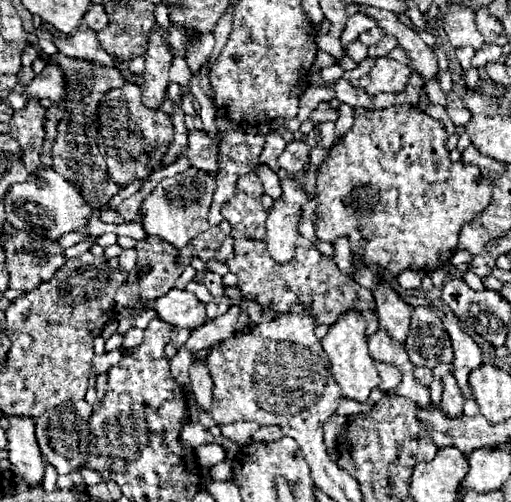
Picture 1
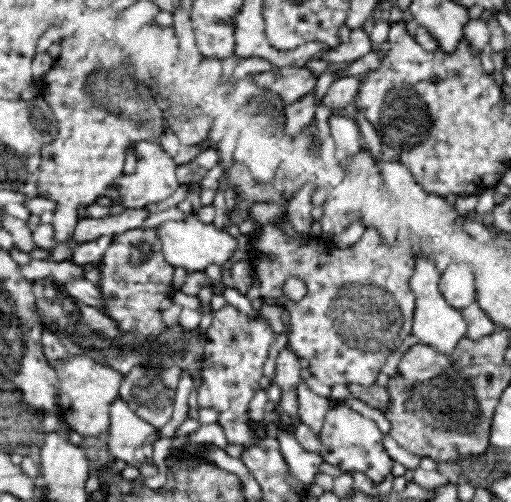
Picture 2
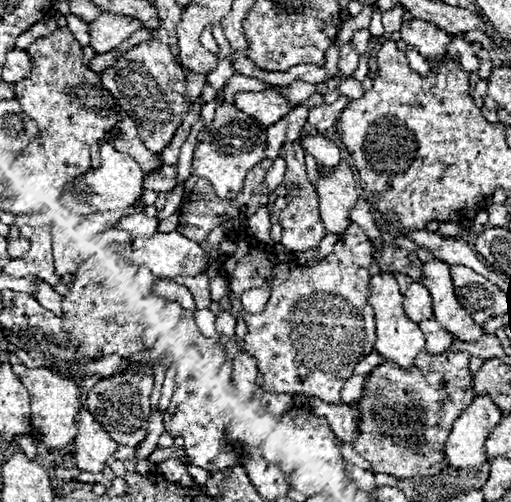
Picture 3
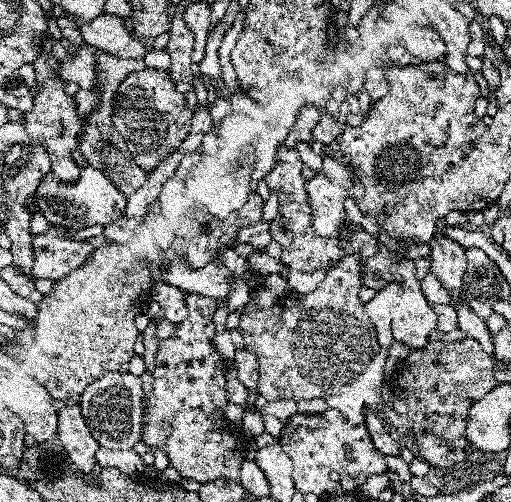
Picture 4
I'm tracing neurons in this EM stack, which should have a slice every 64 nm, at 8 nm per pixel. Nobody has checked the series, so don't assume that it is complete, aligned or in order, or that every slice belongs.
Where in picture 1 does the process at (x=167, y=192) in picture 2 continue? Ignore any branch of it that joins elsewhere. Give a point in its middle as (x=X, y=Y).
(x=57, y=209)

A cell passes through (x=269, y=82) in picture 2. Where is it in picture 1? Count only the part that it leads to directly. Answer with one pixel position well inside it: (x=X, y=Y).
(x=203, y=153)

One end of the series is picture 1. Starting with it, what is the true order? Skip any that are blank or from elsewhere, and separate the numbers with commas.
1, 4, 3, 2

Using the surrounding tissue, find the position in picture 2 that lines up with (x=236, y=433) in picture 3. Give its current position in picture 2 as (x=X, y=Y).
(x=265, y=412)

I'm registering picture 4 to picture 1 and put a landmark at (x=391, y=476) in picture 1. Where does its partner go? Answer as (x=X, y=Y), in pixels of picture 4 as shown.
(x=449, y=415)

